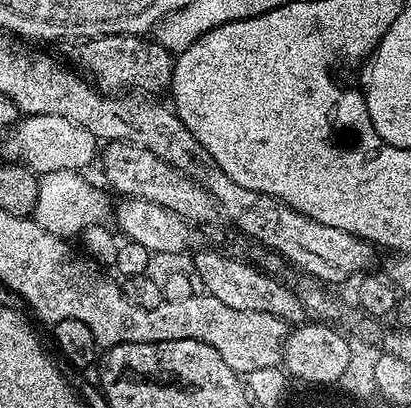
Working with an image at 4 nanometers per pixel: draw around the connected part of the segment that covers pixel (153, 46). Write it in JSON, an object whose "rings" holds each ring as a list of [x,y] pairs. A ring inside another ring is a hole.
{"rings":[[[114,34],[104,38],[88,38],[78,50],[78,69],[90,79],[95,89],[108,96],[115,96],[120,92],[142,92],[147,96],[159,96],[162,90],[164,93],[171,85],[173,55],[150,37]]]}

